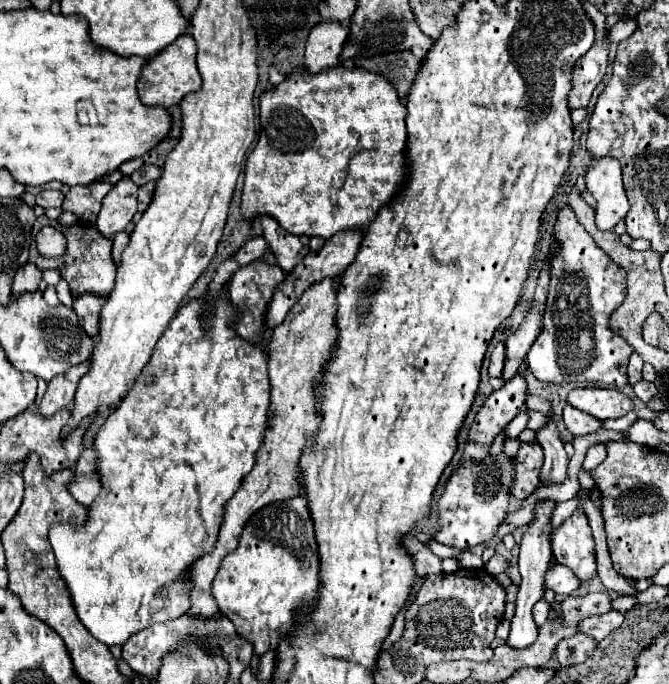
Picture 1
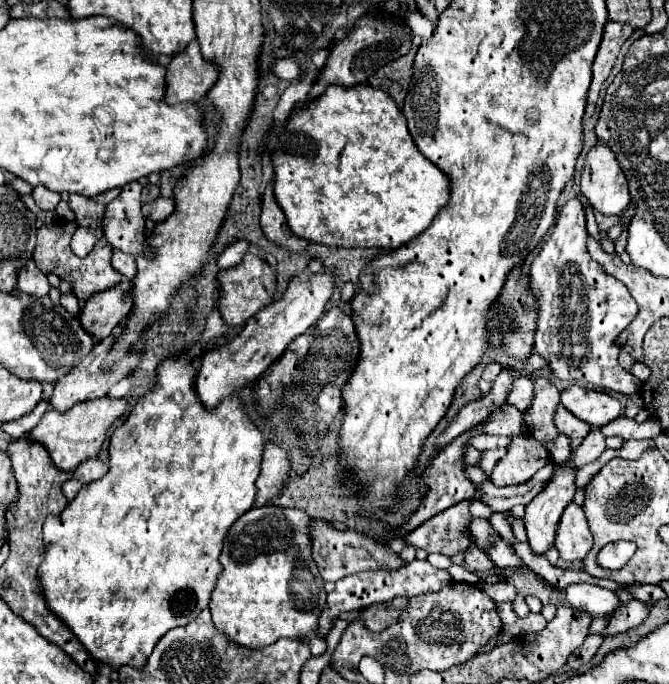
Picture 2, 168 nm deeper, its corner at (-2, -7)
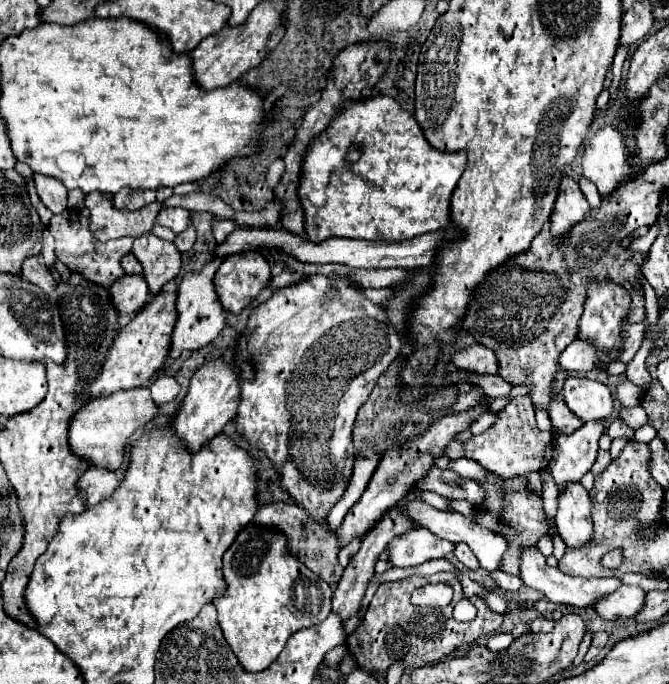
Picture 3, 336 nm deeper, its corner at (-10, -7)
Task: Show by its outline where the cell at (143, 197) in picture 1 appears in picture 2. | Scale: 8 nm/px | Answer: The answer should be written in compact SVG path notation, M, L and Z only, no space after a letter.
M159 197L151 203L143 203L143 217L151 219L151 221L167 219L167 215L171 215L171 211L173 211L173 201L169 197Z

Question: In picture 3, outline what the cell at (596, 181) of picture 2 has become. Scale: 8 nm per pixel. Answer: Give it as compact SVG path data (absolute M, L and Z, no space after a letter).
M605 125L585 141L583 175L597 185L601 197L607 197L613 189L627 181L629 173L631 167L627 163L627 149L617 127Z

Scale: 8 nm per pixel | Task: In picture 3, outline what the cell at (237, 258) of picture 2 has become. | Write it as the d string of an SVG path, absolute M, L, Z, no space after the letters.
M213 221L215 241L217 241L217 243L223 243L233 229L235 229L235 223L233 223L233 221Z

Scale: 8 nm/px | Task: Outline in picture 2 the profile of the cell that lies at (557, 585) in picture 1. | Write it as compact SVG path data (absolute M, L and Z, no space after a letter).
M571 583L563 589L567 603L575 609L581 609L593 617L599 615L613 615L619 607L619 601L613 591L601 589L589 583Z

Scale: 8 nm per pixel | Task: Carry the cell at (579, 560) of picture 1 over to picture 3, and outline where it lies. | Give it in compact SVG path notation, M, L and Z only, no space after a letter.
M567 483L563 491L559 491L559 511L555 521L565 545L579 547L591 539L591 499L581 483Z

